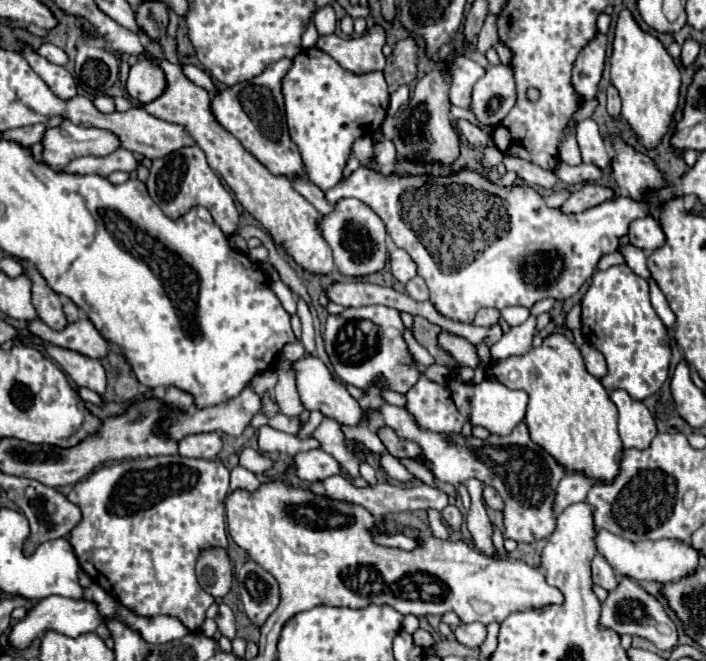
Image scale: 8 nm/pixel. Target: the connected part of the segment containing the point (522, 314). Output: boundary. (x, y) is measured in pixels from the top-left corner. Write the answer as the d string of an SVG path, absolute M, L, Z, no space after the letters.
M509 306L505 310L501 310L501 316L509 322L509 326L519 326L527 320L529 316L529 310L523 308L523 306Z

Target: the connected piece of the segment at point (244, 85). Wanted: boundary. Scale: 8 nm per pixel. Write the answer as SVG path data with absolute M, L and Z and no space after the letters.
M279 60L271 64L263 74L255 76L249 82L241 82L219 90L211 98L211 112L215 120L231 132L263 166L269 168L273 174L281 176L305 176L303 164L299 160L299 152L289 138L287 122L285 122L285 108L283 108L283 94L281 94L281 80L291 68L291 60Z

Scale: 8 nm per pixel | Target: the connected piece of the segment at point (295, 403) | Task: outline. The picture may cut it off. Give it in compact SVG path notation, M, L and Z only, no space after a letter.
M287 360L279 362L277 374L279 374L279 382L273 388L273 396L275 396L277 404L281 406L281 412L287 416L299 416L305 408L299 402L297 392L293 390L295 388L295 374L293 374L291 362L287 362Z

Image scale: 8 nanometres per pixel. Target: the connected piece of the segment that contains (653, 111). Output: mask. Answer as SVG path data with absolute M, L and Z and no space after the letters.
M621 10L611 44L611 84L623 100L623 118L631 124L645 148L655 148L669 128L671 116L679 104L681 74L675 60L653 34L641 30L629 10Z

